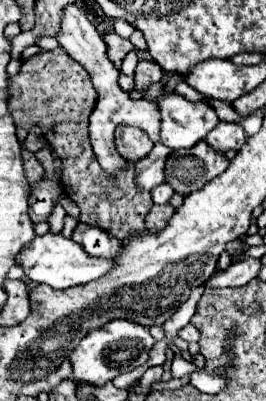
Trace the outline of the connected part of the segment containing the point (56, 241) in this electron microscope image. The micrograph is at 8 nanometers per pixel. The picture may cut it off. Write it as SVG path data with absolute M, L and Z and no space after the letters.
M44 234L44 236L36 236L28 246L24 246L24 250L20 250L20 254L16 256L16 266L24 268L26 278L32 282L48 284L52 288L64 290L64 288L86 284L86 282L100 278L114 266L114 260L88 256L80 244L76 244L70 238L64 238L62 234L58 234L58 236Z

